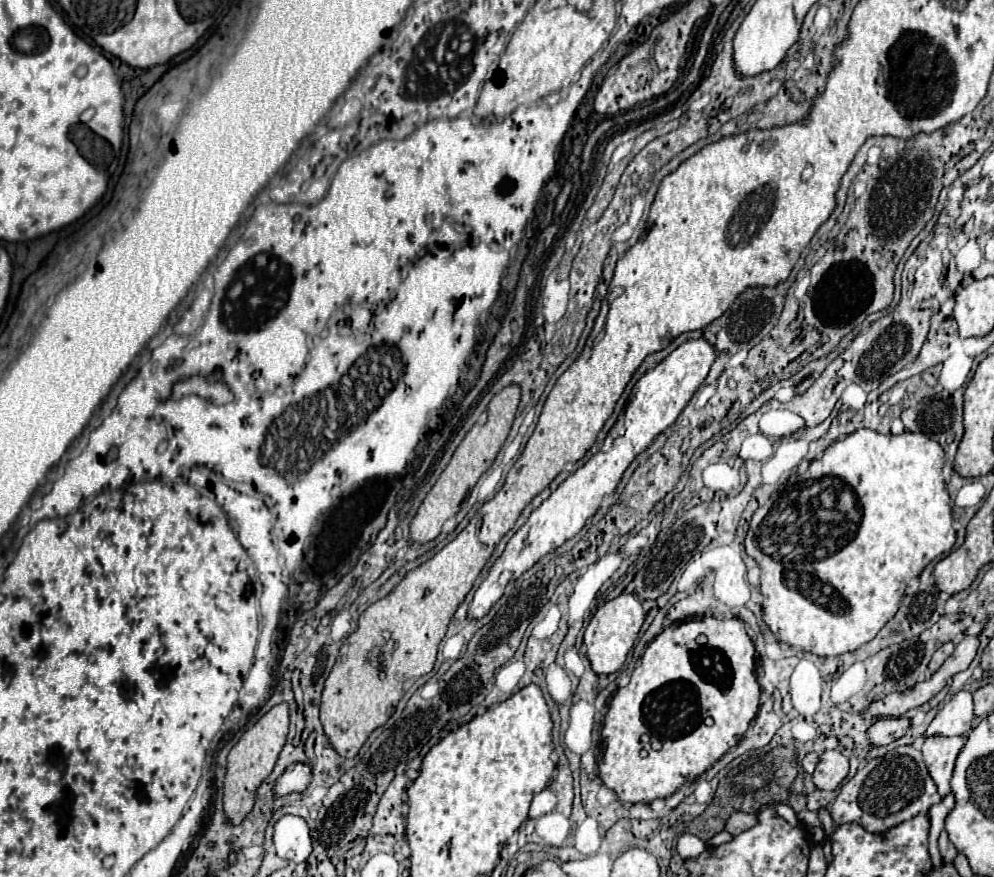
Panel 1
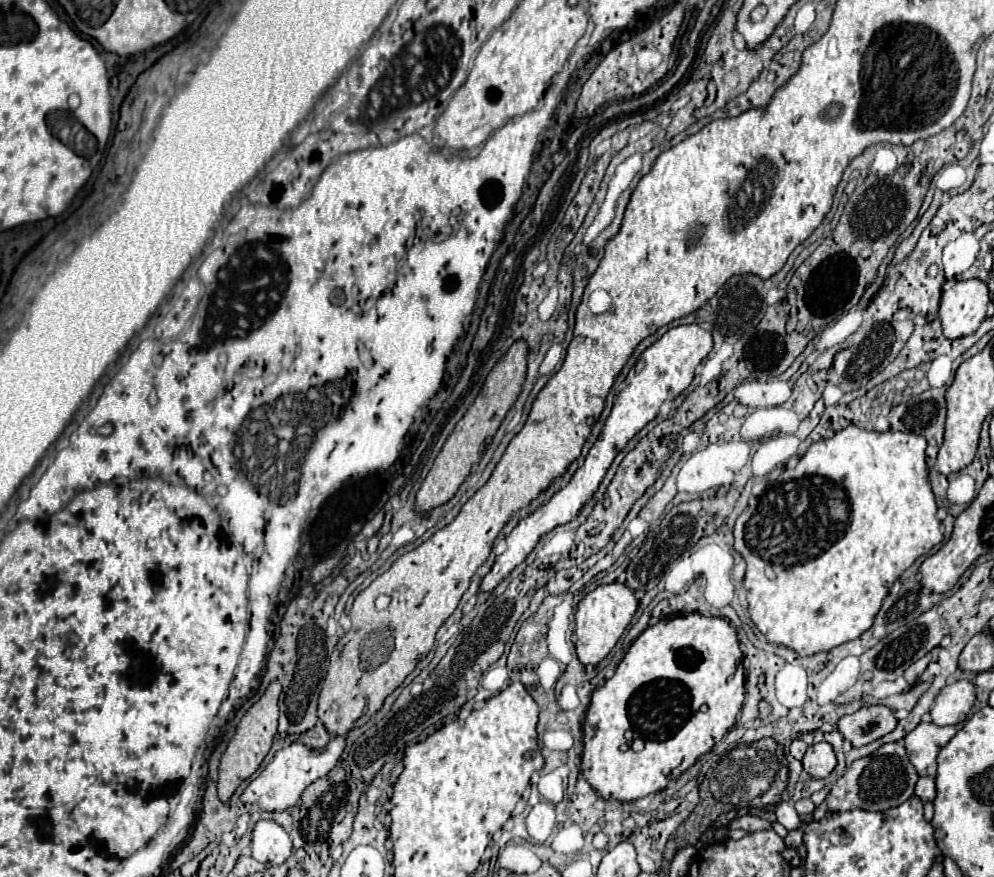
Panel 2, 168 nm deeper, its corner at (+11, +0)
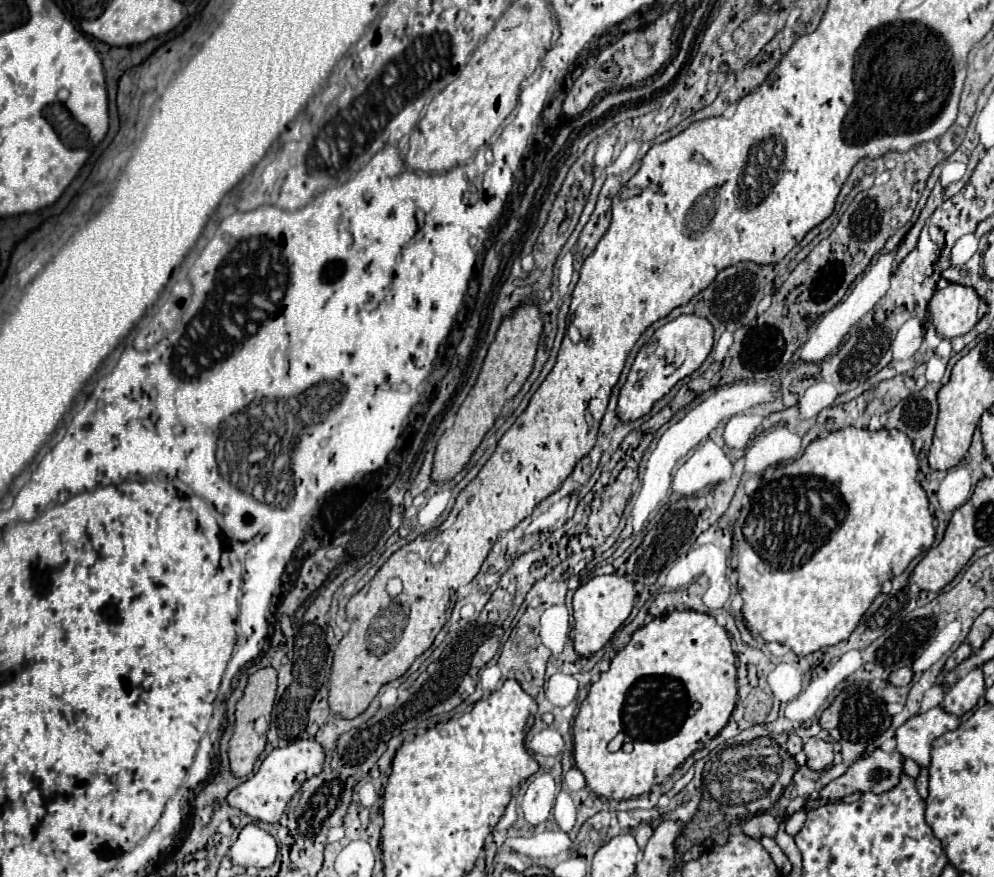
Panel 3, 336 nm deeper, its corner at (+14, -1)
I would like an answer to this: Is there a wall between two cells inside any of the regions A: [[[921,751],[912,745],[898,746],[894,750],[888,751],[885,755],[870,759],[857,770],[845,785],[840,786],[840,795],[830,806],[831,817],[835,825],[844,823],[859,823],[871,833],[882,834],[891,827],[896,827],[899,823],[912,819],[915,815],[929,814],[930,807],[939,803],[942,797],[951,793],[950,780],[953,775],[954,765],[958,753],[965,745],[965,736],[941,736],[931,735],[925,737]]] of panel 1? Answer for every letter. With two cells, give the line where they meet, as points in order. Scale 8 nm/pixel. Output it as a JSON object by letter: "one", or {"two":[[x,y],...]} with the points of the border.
{"A":{"two":[[921,751],[922,760],[927,772],[941,797]]}}

